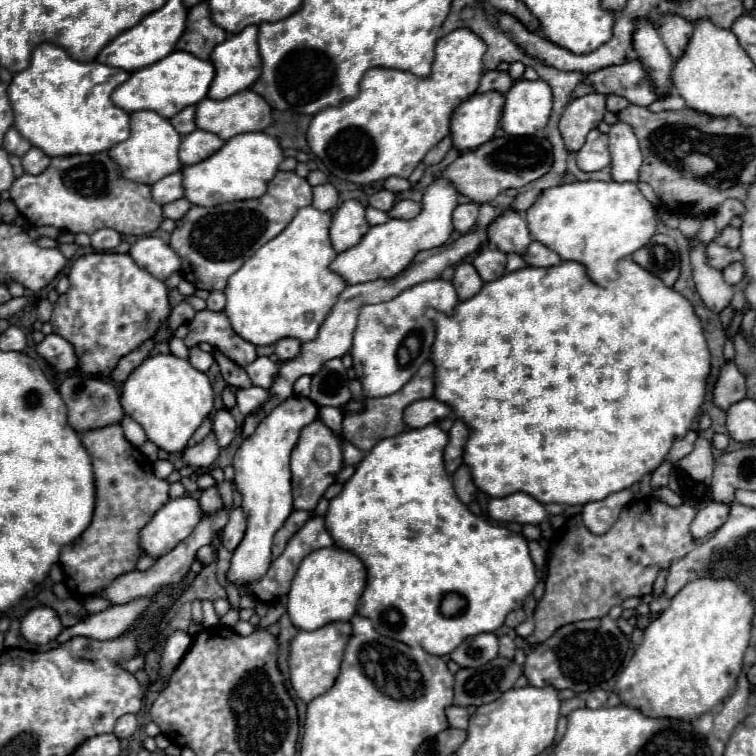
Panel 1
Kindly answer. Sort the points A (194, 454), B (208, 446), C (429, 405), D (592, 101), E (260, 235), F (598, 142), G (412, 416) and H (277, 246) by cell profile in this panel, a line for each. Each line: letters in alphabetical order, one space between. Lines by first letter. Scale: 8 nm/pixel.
A B
C G
D
E
F
H

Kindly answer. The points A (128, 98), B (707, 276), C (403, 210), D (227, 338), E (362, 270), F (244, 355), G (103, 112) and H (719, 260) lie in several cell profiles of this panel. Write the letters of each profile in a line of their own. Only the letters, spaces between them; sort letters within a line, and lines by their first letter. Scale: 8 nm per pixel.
A
B
C
D F
E
G
H

